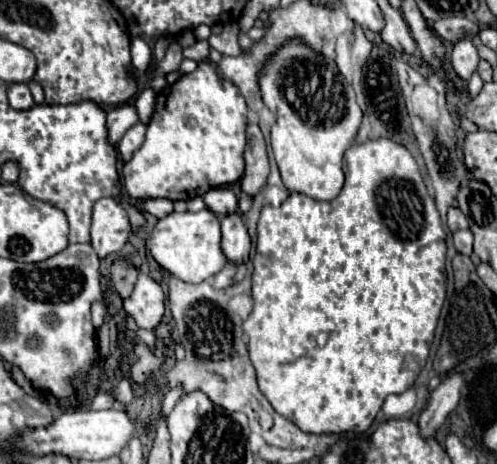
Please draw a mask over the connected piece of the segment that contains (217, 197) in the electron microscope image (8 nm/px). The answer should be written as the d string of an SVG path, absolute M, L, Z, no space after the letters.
M229 186L215 187L202 195L206 207L216 215L230 215L238 209L238 199Z

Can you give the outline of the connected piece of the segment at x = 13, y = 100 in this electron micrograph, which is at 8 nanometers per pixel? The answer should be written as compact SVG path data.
M10 83L8 85L8 101L10 101L10 107L12 109L30 109L34 105L34 99L32 99L32 93L28 89L28 85L24 83Z

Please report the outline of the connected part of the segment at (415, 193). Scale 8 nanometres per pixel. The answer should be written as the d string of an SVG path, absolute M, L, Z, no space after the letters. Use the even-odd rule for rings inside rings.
M378 137L378 139L350 145L344 153L344 161L346 161L346 171L344 171L346 183L336 199L316 201L302 193L290 193L290 197L280 207L266 205L258 219L258 243L256 243L256 259L254 259L254 273L252 273L254 309L250 317L244 321L244 331L250 337L248 351L256 367L260 391L266 395L274 411L294 421L306 433L366 431L372 425L376 413L380 411L388 395L404 393L406 389L410 389L428 359L436 321L446 297L446 277L444 277L446 233L440 223L440 245L438 245L438 239L432 237L434 227L438 227L438 209L434 205L434 199L426 191L426 185L422 181L422 175L410 151L388 137Z

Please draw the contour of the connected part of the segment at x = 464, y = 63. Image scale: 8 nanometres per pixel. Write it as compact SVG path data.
M460 39L454 49L452 49L452 57L450 63L454 67L454 73L458 79L468 81L470 75L478 68L480 57L477 48L470 39Z

